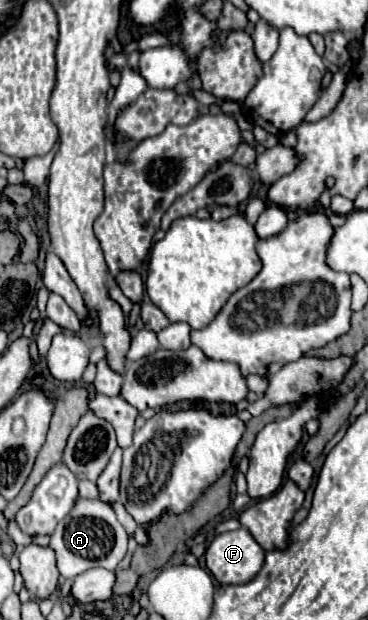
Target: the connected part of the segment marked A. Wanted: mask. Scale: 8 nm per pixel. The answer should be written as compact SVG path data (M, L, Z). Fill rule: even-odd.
M79 498L77 504L75 504L75 508L59 522L57 530L51 534L51 544L49 544L49 546L51 546L51 548L55 550L55 554L57 554L57 568L59 568L61 576L65 576L65 578L75 578L75 576L79 576L81 572L91 570L91 568L97 568L97 566L107 568L107 570L115 570L117 564L123 560L123 556L125 556L125 552L127 552L127 532L125 532L125 528L117 522L111 504L101 502L101 500L83 500L83 498Z

